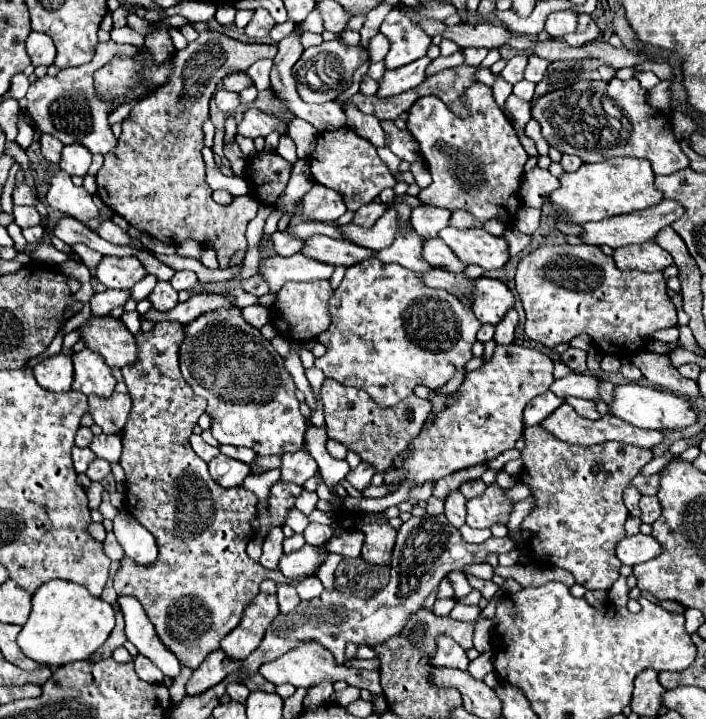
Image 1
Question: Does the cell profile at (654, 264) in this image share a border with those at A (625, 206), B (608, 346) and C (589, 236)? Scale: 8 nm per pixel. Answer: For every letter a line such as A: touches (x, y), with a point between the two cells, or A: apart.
A: apart
B: touches (633, 269)
C: touches (633, 244)

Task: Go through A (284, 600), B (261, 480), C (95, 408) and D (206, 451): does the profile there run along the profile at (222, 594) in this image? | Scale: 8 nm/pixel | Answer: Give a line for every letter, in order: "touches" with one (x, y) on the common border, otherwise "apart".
A: touches (287, 583)
B: touches (254, 494)
C: touches (129, 412)
D: touches (193, 450)

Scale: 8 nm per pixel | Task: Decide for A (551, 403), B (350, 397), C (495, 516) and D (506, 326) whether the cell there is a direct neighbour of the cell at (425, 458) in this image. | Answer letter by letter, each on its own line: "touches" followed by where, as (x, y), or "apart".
A: touches (528, 402)
B: touches (415, 438)
C: apart
D: touches (504, 344)

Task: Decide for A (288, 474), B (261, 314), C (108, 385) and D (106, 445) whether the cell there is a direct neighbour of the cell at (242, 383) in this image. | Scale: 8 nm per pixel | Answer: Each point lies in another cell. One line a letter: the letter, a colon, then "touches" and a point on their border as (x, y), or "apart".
A: touches (292, 452)
B: touches (248, 321)
C: apart
D: apart

